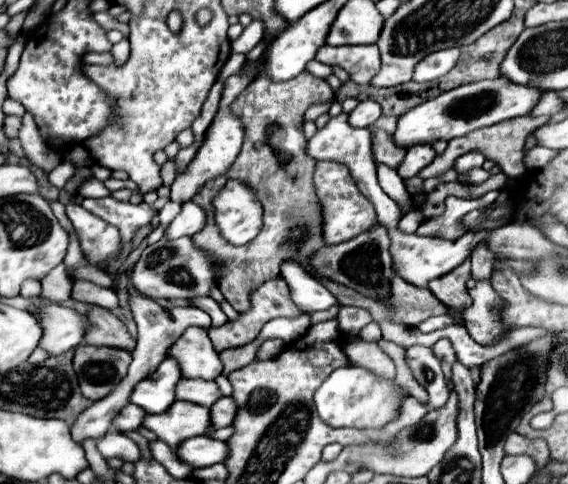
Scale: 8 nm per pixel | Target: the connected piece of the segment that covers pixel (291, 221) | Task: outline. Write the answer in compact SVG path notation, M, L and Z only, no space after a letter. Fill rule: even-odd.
M302 71L298 77L274 83L268 81L266 75L258 75L256 81L244 89L244 93L230 105L230 111L244 123L244 143L238 159L232 163L228 173L208 181L204 189L194 195L194 203L206 211L206 225L198 231L192 241L216 257L222 263L218 289L226 297L226 301L240 313L248 311L250 295L256 287L272 277L280 277L280 265L284 261L296 261L302 269L310 269L312 255L322 249L324 233L322 233L322 205L316 197L312 173L316 161L306 153L306 137L304 137L304 113L312 103L330 101L334 91L324 79ZM238 177L248 181L258 193L258 199L264 205L264 227L246 245L226 245L222 239L214 219L212 219L212 197L224 187L226 179Z

